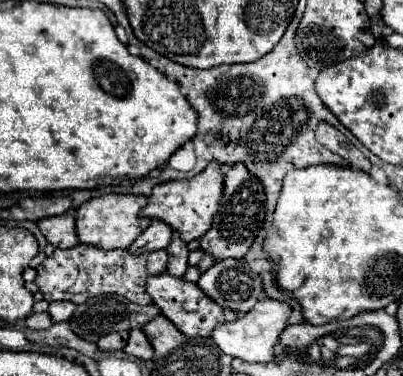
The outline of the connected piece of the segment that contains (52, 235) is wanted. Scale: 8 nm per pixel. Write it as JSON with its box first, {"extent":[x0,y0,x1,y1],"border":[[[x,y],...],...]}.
{"extent":[37,214,79,248],"border":[[[63,214],[63,216],[51,216],[37,222],[45,238],[57,246],[57,248],[71,248],[79,244],[79,238],[75,236],[75,216]]]}

